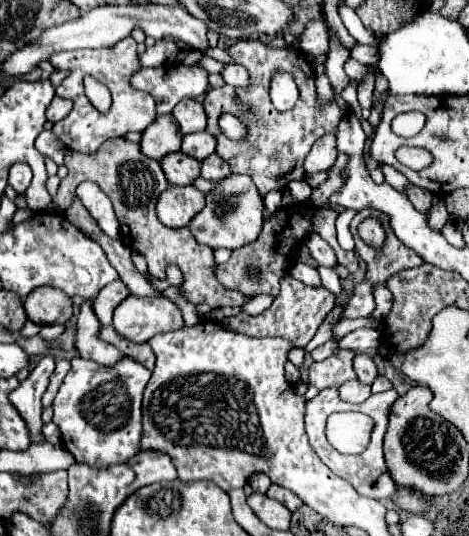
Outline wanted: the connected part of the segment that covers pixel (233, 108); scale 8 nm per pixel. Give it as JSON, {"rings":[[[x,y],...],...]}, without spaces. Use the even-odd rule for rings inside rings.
{"rings":[[[238,40],[232,46],[228,46],[226,52],[234,62],[242,64],[248,70],[250,84],[246,88],[234,88],[224,84],[220,88],[210,88],[206,92],[204,96],[204,110],[208,116],[206,132],[214,134],[218,140],[216,154],[228,162],[232,172],[248,174],[262,196],[266,196],[270,190],[284,190],[284,186],[290,180],[294,180],[300,174],[304,176],[304,160],[312,144],[322,134],[334,132],[334,124],[338,124],[338,120],[342,120],[342,116],[346,116],[348,110],[340,108],[336,102],[324,104],[322,110],[316,110],[316,86],[312,66],[300,50],[272,48],[260,40]],[[278,62],[284,62],[284,70],[288,70],[290,74],[294,74],[296,80],[298,79],[300,100],[288,112],[278,112],[268,96],[268,80],[272,72],[278,68]],[[226,112],[238,116],[244,122],[248,136],[242,142],[232,142],[222,134],[218,118],[220,114]]]}

